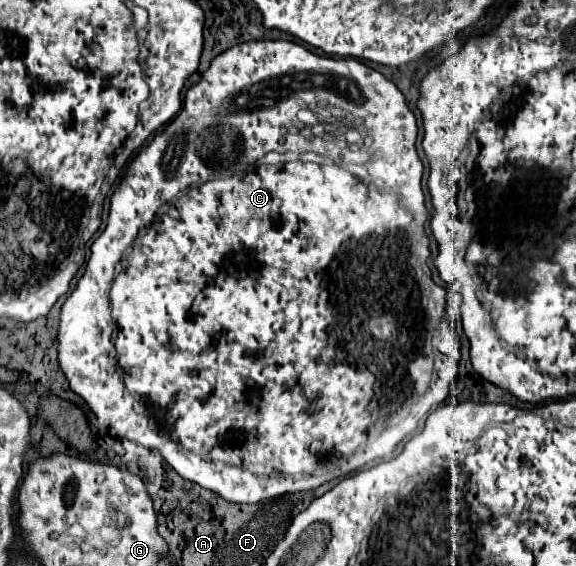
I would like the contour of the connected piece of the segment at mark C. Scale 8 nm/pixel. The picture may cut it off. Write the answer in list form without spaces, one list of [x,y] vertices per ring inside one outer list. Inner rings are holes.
[[[248,41],[220,53],[208,71],[202,73],[200,81],[186,91],[180,113],[128,165],[124,179],[110,198],[106,229],[90,245],[86,271],[60,311],[58,361],[72,391],[94,411],[100,434],[110,433],[111,437],[158,449],[180,477],[212,489],[232,503],[258,503],[288,491],[314,489],[332,479],[342,481],[358,471],[372,469],[372,459],[376,463],[376,457],[390,457],[394,447],[408,433],[416,431],[416,425],[408,425],[408,421],[424,415],[430,407],[426,401],[422,403],[426,397],[416,397],[416,383],[408,373],[408,363],[424,355],[422,347],[426,341],[422,291],[410,263],[412,251],[406,233],[414,221],[416,229],[420,229],[428,219],[420,187],[424,167],[414,147],[416,135],[416,117],[398,87],[356,59],[320,57],[294,41]],[[314,106],[329,106],[329,122],[331,125],[336,122],[336,131],[326,132],[322,137],[291,134],[289,127],[298,123],[309,127],[319,123],[312,110]],[[172,207],[176,213],[160,217],[168,215]]]

